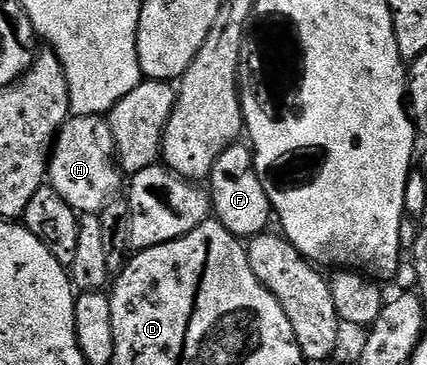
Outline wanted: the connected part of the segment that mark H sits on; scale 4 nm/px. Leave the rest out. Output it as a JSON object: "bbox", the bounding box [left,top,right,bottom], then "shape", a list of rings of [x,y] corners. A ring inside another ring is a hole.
{"bbox":[48,116,124,215],"shape":[[[71,116],[66,124],[58,130],[58,136],[54,138],[52,152],[48,157],[48,185],[49,188],[55,189],[70,206],[82,215],[101,214],[102,208],[117,194],[114,192],[116,192],[121,185],[123,188],[124,174],[121,168],[116,164],[114,136],[110,130],[110,122],[105,116]]]}

